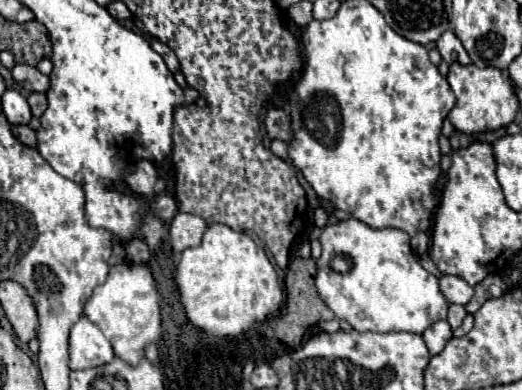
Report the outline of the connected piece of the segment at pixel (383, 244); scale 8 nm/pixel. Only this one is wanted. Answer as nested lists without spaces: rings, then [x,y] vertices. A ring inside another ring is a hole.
[[[358,219],[340,221],[334,225],[326,225],[320,237],[322,243],[322,257],[318,259],[318,275],[316,275],[316,289],[320,299],[334,311],[338,319],[346,319],[356,331],[408,331],[408,333],[422,333],[438,319],[446,319],[448,301],[440,293],[438,279],[428,273],[410,249],[410,235],[402,229],[374,229],[364,225]],[[342,257],[342,269],[334,267],[334,259]]]

